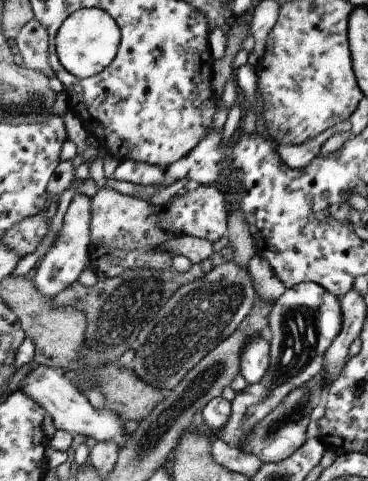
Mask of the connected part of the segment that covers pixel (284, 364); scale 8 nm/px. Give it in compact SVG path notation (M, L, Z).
M302 282L286 289L285 292L271 304L267 315L267 328L265 337L269 347L269 364L263 377L258 383L247 384L242 392L236 392L230 402L230 413L223 427L216 432L217 439L231 447L238 447L265 415L268 415L279 401L296 388L302 387L306 382L315 378L323 368L323 355L328 346L334 341L341 328L341 311L339 301L326 290L312 282Z

